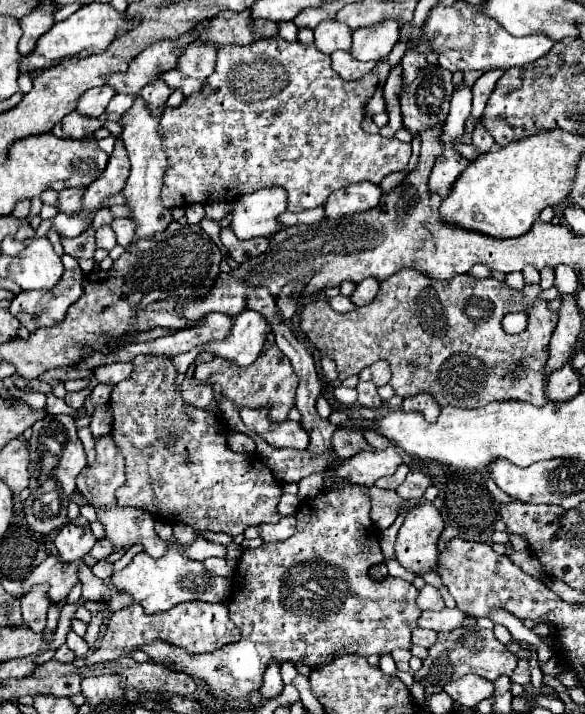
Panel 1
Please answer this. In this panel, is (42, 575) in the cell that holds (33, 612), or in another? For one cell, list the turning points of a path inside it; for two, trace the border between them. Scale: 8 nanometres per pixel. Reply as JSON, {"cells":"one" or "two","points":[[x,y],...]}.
{"cells":"two","points":[[23,595],[26,595],[30,590],[33,590],[33,587],[45,585],[46,594],[48,595],[49,601],[51,603]]}

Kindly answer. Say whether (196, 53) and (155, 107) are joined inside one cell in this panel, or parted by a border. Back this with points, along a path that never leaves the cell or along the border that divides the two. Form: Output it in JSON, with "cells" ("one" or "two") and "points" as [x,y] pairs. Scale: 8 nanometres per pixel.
{"cells":"two","points":[[161,79],[166,83],[166,86],[168,86],[168,88],[171,88],[173,91]]}

